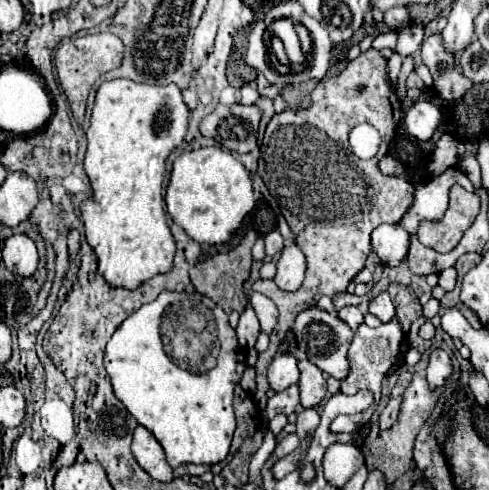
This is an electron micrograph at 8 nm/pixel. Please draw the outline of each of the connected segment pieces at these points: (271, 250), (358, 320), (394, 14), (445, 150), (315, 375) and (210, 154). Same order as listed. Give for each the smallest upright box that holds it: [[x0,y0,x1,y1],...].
[[264,232,284,256],[338,306,364,330],[384,6,410,30],[428,134,458,176],[298,360,326,408],[166,148,254,244]]

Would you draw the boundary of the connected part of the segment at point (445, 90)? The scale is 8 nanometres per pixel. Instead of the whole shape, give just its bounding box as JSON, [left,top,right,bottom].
[422,34,472,102]

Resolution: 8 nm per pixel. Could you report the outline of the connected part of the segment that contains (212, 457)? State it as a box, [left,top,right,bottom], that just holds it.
[104,292,246,468]

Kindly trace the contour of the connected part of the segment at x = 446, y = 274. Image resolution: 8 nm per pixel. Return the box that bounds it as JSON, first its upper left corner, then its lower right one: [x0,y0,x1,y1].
[438,268,456,290]

